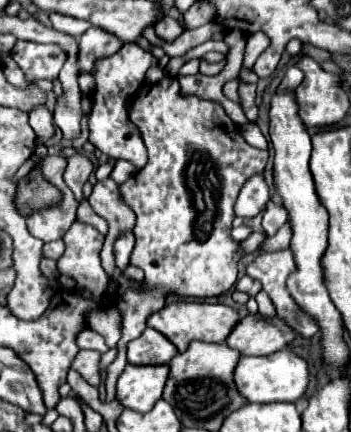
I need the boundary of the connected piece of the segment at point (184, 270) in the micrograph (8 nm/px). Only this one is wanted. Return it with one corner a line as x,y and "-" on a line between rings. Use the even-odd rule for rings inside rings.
163,78
151,85
150,92
138,98
132,106
130,118
142,130
142,140
148,148
148,164
138,170
130,180
118,186
120,198
136,214
134,236
136,244
130,256
130,264
144,270
144,284
140,290
128,290
118,300
118,310
122,316
122,338
118,342
118,354
114,362
106,368
104,386
108,400
114,398
112,390
122,374
126,362
126,344
138,338
146,328
146,318
158,312
168,298
208,298
220,296
230,290
236,282
236,266
242,256
240,242
230,238
234,204
242,182
264,170
268,162
268,152
250,146
238,126
226,116
218,102
202,100
198,96
184,96
180,92
177,78

